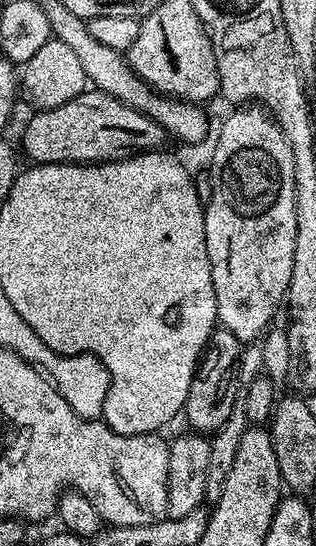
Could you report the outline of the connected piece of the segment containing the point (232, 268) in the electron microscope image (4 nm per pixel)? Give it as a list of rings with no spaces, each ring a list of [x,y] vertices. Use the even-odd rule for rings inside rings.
[[[243,106],[235,112],[223,125],[219,128],[219,137],[215,140],[215,149],[211,152],[211,165],[209,171],[213,178],[213,198],[209,198],[209,202],[205,205],[203,214],[203,221],[205,222],[205,246],[209,254],[209,266],[213,274],[213,294],[217,294],[217,314],[219,315],[219,324],[225,330],[229,330],[229,334],[233,334],[233,338],[237,338],[240,344],[246,346],[248,344],[256,343],[260,339],[259,335],[266,330],[271,324],[271,319],[275,316],[275,311],[278,310],[279,304],[281,305],[287,299],[287,291],[289,290],[289,278],[293,274],[293,246],[297,246],[297,206],[295,205],[295,179],[293,178],[293,150],[289,150],[289,142],[285,142],[285,134],[281,134],[281,130],[276,126],[275,121],[271,119],[266,111],[260,110],[255,106]]]

